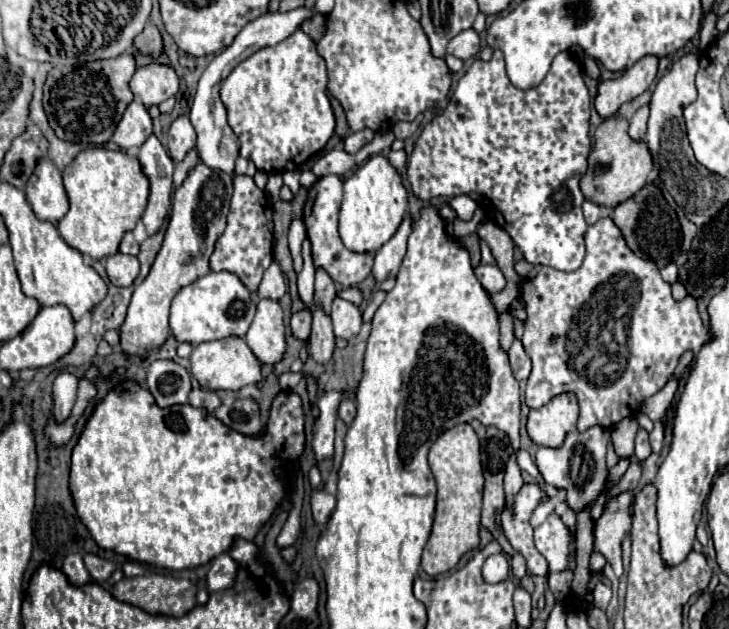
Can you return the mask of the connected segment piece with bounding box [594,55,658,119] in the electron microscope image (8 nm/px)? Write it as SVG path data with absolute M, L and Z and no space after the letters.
M646 55L640 61L636 61L628 71L624 71L622 77L608 81L600 79L594 100L598 114L604 119L611 117L623 103L636 99L654 81L656 71L658 71L658 57Z

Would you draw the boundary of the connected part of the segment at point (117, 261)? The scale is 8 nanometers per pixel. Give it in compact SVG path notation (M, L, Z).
M116 253L116 255L108 257L106 271L108 271L108 279L116 287L130 287L134 283L134 279L138 277L140 263L138 263L138 257L134 257L134 255Z

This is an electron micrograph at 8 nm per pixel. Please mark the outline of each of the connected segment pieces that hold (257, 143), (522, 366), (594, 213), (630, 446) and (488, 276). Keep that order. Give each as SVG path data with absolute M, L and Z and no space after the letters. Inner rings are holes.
M302 29L242 61L220 89L222 103L228 109L228 123L240 139L240 155L266 173L300 169L334 133L326 83L326 63L320 59L316 43Z
M516 339L516 341L512 343L508 355L510 355L510 365L512 365L512 371L514 371L516 379L518 381L526 379L526 377L530 375L530 367L532 367L532 365L530 365L528 355L524 353L524 347L522 347L522 341L520 341L520 339Z
M584 203L584 217L588 225L594 225L602 217L602 207L596 207L596 203Z
M626 417L618 425L612 427L612 443L614 443L614 451L618 457L634 455L636 431L638 431L638 423L634 417Z
M480 265L476 267L476 277L478 281L482 283L482 287L488 291L488 293L498 293L506 287L504 283L504 275L498 267L492 267L492 265Z

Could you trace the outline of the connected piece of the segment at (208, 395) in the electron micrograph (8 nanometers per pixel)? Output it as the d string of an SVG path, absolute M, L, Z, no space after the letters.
M192 389L190 397L188 397L188 403L192 407L202 407L208 413L214 413L214 409L220 407L218 395L214 391L210 391L210 389Z

